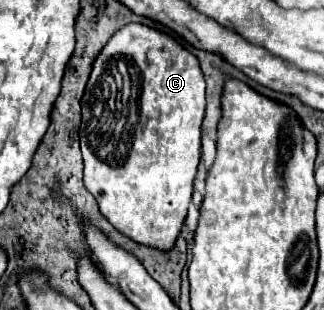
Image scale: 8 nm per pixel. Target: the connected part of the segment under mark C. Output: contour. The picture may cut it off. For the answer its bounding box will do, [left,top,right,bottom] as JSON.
[79,24,205,252]

